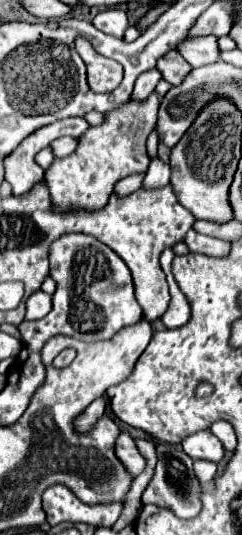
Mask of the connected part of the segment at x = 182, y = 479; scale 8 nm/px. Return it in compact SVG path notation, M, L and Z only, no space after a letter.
M156 442L156 452L158 452L156 472L154 472L152 482L148 484L148 488L142 494L142 504L156 504L160 508L168 508L178 518L198 516L202 510L202 502L200 502L202 490L200 490L200 482L194 474L194 468L192 468L192 458L188 454L184 454L180 444Z

